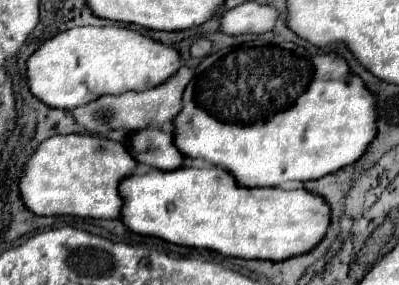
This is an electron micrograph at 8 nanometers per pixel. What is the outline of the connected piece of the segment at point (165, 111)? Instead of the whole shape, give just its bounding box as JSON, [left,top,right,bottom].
[73,66,193,134]

